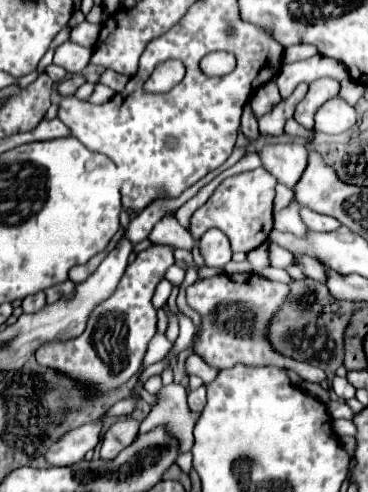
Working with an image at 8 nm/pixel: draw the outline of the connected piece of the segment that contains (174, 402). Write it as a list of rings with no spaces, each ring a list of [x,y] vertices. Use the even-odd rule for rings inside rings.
[[[179,384],[163,386],[155,394],[157,402],[151,406],[149,416],[141,422],[141,432],[147,432],[159,424],[169,426],[177,438],[181,438],[181,452],[191,450],[193,446],[193,426],[199,414],[193,414],[185,402],[187,392]]]

